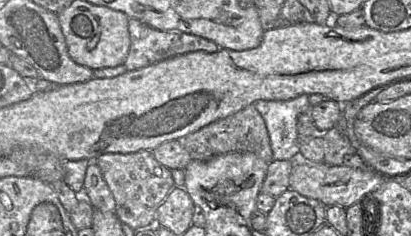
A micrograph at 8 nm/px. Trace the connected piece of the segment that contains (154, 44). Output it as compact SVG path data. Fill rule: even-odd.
M129 18L128 29L130 34L130 48L123 64L127 71L149 67L160 61L190 52L204 51L215 53L221 49L216 43L203 37L182 31L160 31L134 18Z

